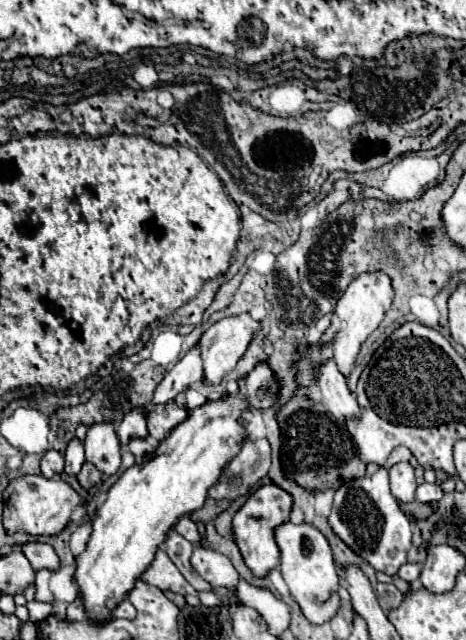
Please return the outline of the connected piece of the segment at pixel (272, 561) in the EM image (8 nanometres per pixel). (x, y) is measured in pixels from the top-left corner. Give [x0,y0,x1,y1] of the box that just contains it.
[232,484,292,578]

